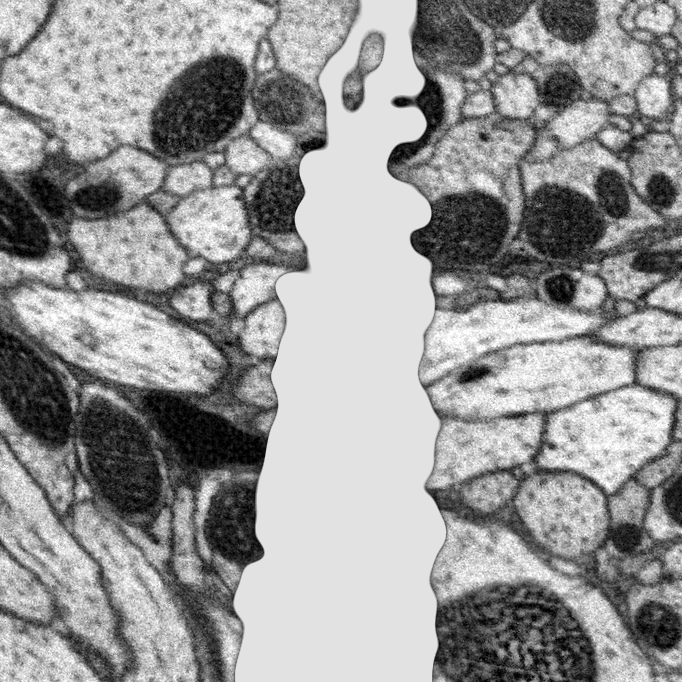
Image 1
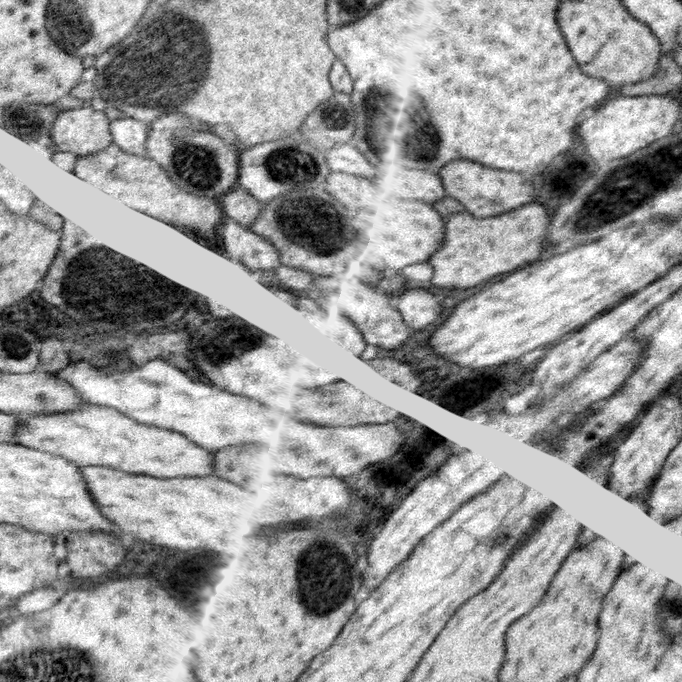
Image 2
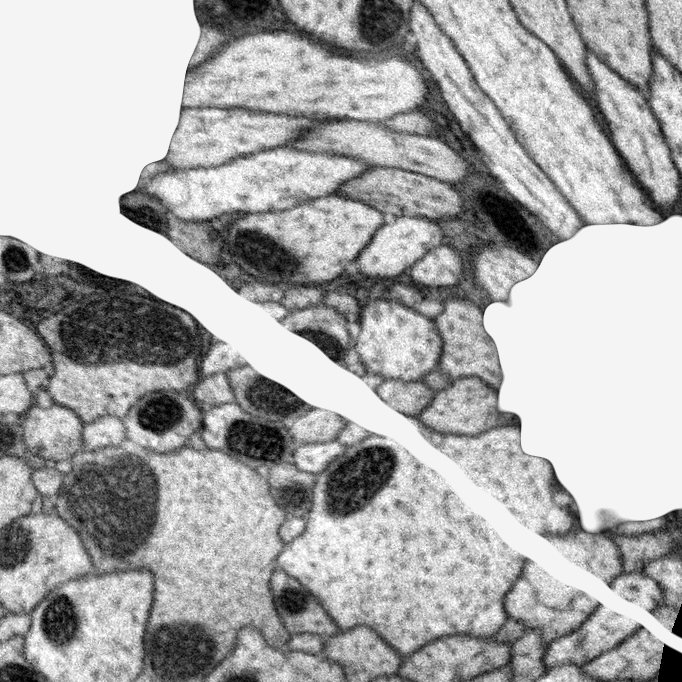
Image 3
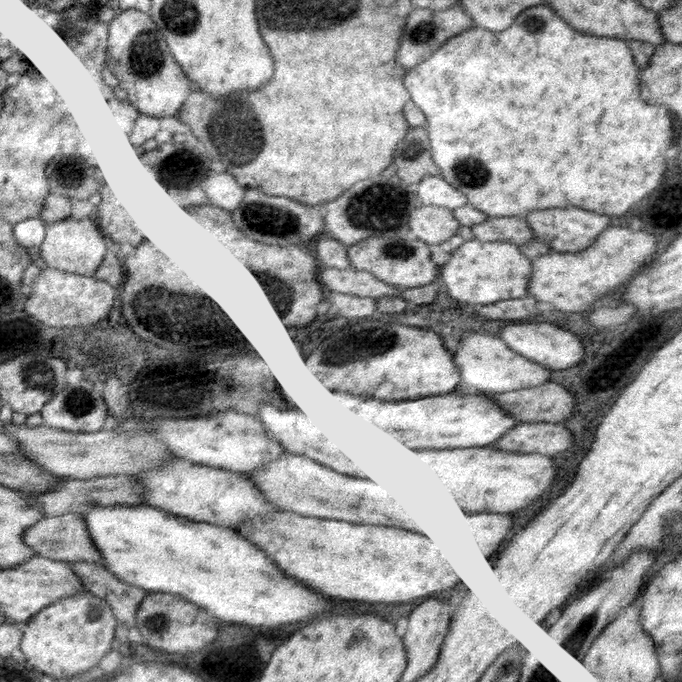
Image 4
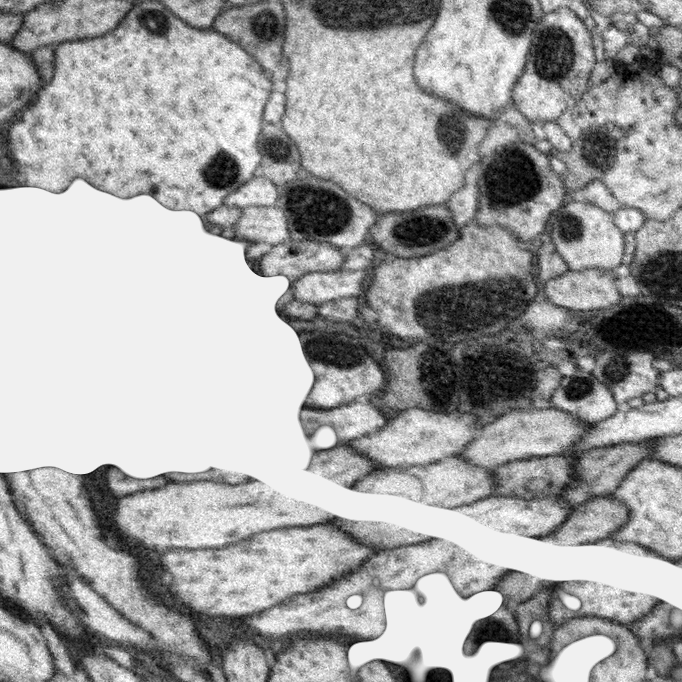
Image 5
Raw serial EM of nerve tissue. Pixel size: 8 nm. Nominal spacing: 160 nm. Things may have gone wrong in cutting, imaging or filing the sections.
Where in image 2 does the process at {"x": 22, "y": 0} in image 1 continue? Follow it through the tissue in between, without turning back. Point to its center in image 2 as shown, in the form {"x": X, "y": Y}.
{"x": 591, "y": 22}

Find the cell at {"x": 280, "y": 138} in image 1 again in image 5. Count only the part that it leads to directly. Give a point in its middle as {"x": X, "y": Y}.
{"x": 257, "y": 191}

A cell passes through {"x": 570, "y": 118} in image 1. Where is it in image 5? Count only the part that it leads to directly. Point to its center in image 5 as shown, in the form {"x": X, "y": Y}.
{"x": 584, "y": 237}

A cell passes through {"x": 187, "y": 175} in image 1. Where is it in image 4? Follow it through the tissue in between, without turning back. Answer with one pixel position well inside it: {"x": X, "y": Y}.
{"x": 514, "y": 230}

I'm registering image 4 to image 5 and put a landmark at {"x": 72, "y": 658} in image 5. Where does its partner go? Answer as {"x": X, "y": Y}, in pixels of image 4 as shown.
{"x": 611, "y": 623}

